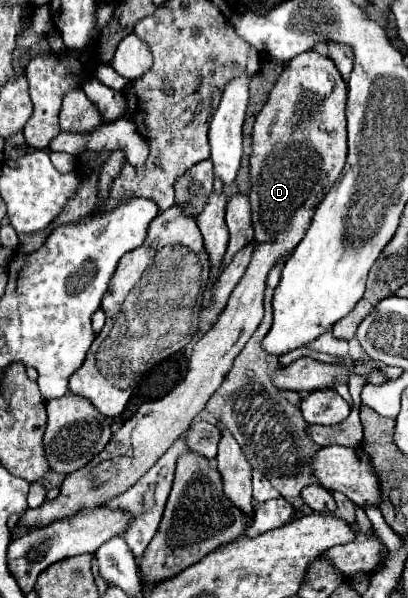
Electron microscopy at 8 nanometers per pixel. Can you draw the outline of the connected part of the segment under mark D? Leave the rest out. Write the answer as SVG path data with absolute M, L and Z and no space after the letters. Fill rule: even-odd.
M311 49L289 61L289 65L279 75L275 87L271 89L267 103L263 105L261 113L255 119L253 153L249 159L249 163L251 163L249 199L251 199L251 209L253 209L253 219L255 219L255 225L253 225L255 249L253 249L253 259L251 259L245 275L237 283L235 291L231 293L225 311L219 315L217 323L213 323L213 327L197 341L197 345L189 357L189 371L187 371L185 379L169 395L143 403L137 409L137 413L129 421L125 421L125 425L113 435L113 439L107 443L107 447L89 465L85 465L81 471L73 471L65 477L59 497L53 501L45 501L37 509L27 509L19 517L19 523L17 523L19 527L37 529L37 527L45 527L51 521L75 515L77 511L107 505L109 499L113 499L113 497L125 493L129 487L133 487L133 483L155 465L155 461L177 441L177 437L181 437L181 433L185 433L191 427L193 417L205 407L209 397L219 389L223 377L227 375L229 367L233 365L235 355L245 347L245 343L249 341L249 337L255 333L255 329L259 327L259 323L263 319L263 289L265 289L265 279L267 279L269 269L281 255L293 251L297 247L297 243L303 239L305 231L311 225L317 205L329 193L329 189L333 187L333 183L337 181L337 177L345 165L345 157L347 157L345 103L347 103L347 85L343 83L335 63L329 57L323 57ZM93 477L99 477L103 481L103 485L93 487L93 483L91 483Z

